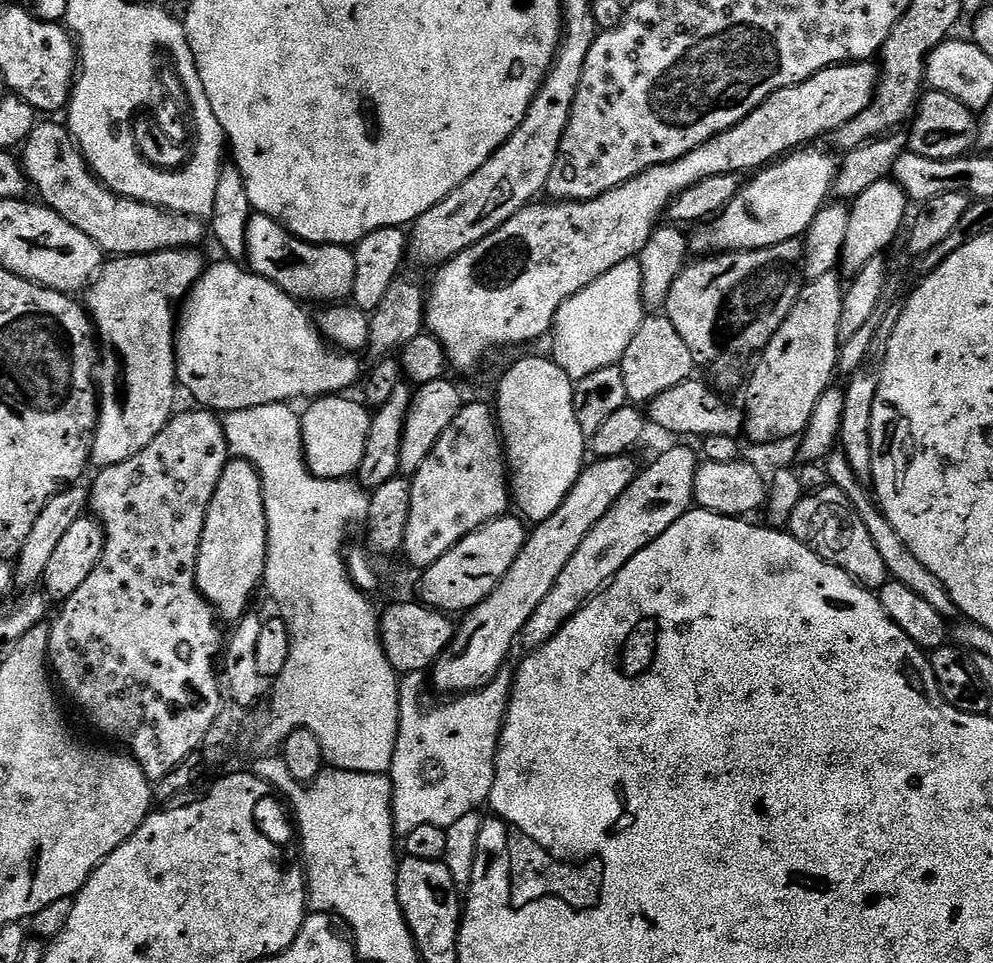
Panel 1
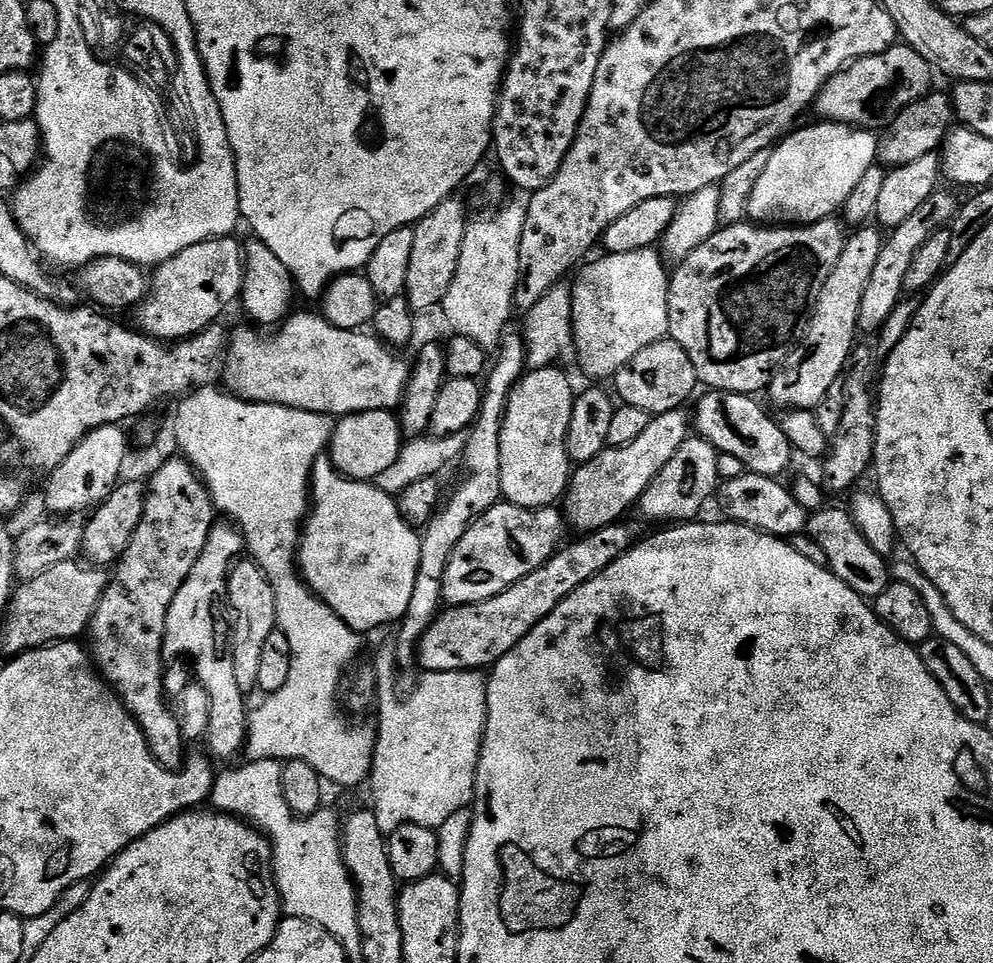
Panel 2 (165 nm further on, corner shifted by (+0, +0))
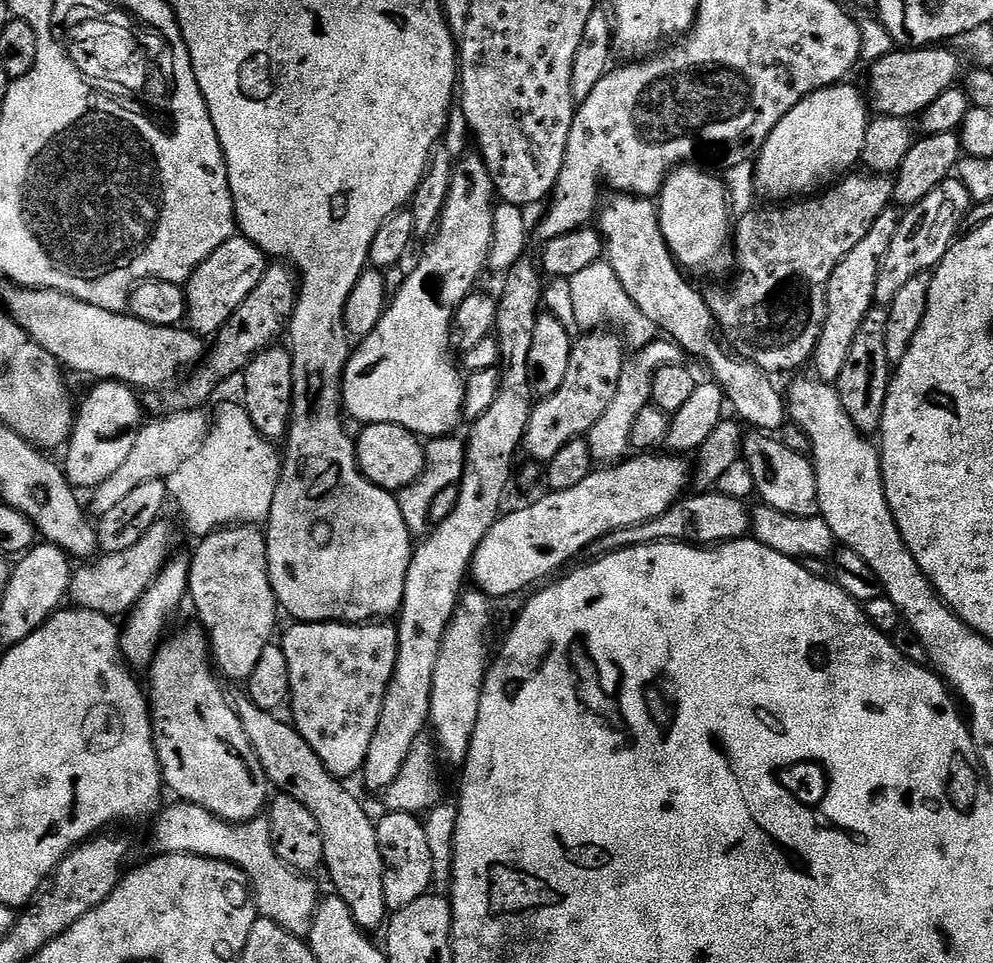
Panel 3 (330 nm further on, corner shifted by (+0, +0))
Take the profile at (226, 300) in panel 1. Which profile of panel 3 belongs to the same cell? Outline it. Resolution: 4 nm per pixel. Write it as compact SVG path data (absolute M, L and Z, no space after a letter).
M476 154L465 155L453 167L446 206L416 269L407 273L405 284L391 297L378 326L351 349L344 368L342 408L349 417L361 420L361 425L397 424L421 438L435 438L453 435L462 424L465 377L450 344L451 324L459 304L474 292L476 279L489 267L497 205L496 190L483 160Z

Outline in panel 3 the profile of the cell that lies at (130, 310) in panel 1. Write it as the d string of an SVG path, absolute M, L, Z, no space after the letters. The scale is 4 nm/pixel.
M233 234L206 262L193 268L192 277L189 278L186 291L188 294L188 315L187 323L191 331L201 338L215 337L222 326L246 302L246 294L262 282L262 274L266 274L270 260L264 255L264 251L254 242L250 242L242 234Z

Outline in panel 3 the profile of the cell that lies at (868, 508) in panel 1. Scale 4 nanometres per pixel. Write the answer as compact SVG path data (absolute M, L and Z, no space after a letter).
M616 194L611 197L613 200L608 205L605 203L598 212L598 231L604 237L606 249L606 263L618 274L618 282L626 289L626 294L634 298L634 306L654 322L654 326L667 339L673 340L679 348L684 349L689 357L701 356L706 367L712 371L711 379L720 385L724 391L724 399L737 412L745 425L757 431L776 432L786 422L786 396L783 391L776 389L776 384L771 375L760 369L754 362L742 360L733 354L723 343L712 337L714 333L715 320L712 311L708 306L705 293L699 292L690 281L687 280L672 252L666 246L666 238L662 238L662 226L660 225L660 214L657 205L647 196L629 196L627 194Z

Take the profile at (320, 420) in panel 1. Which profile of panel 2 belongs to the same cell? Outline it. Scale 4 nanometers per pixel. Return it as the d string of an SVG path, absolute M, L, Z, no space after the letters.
M383 408L382 410L370 410L369 412L355 412L352 416L339 417L335 424L336 429L332 432L330 459L333 466L340 471L341 476L346 476L349 480L375 482L382 474L382 470L394 466L394 458L398 458L402 447L400 421L395 411Z

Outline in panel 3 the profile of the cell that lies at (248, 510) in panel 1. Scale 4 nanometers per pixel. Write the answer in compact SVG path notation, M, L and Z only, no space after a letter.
M197 626L170 636L161 643L152 660L146 692L152 713L152 741L156 744L160 773L164 776L167 791L172 791L173 797L194 802L232 824L255 820L265 811L270 800L268 775L262 770L262 762L258 762L258 754L254 754L250 746L250 738L246 738L246 730L242 730L233 701L228 701L227 694L220 689L221 681L210 663L207 631Z

